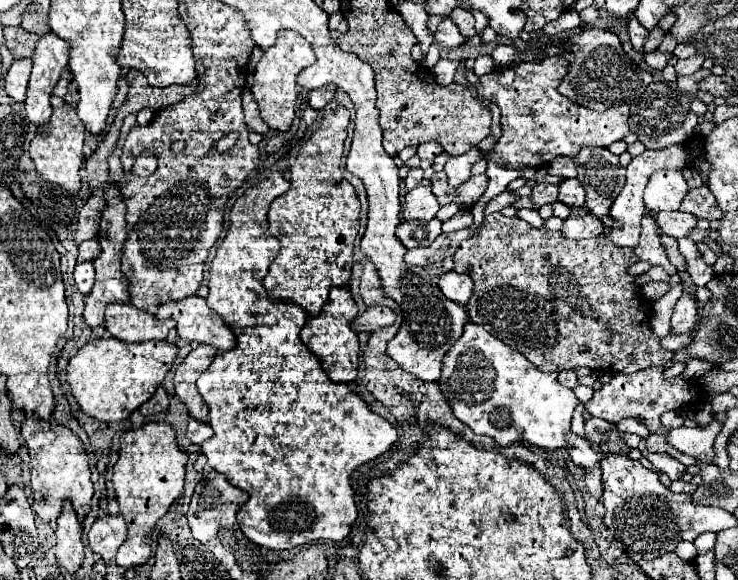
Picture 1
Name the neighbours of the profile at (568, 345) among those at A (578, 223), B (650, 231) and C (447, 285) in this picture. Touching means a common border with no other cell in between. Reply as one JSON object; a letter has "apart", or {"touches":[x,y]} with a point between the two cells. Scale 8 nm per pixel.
{"A":{"touches":[579,239]},"B":{"touches":[636,254]},"C":{"touches":[472,282]}}

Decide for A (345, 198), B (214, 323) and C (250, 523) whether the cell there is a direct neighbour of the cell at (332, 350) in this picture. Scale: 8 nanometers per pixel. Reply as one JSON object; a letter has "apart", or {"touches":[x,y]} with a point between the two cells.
{"A":{"touches":[324,303]},"B":"apart","C":{"touches":[316,355]}}

